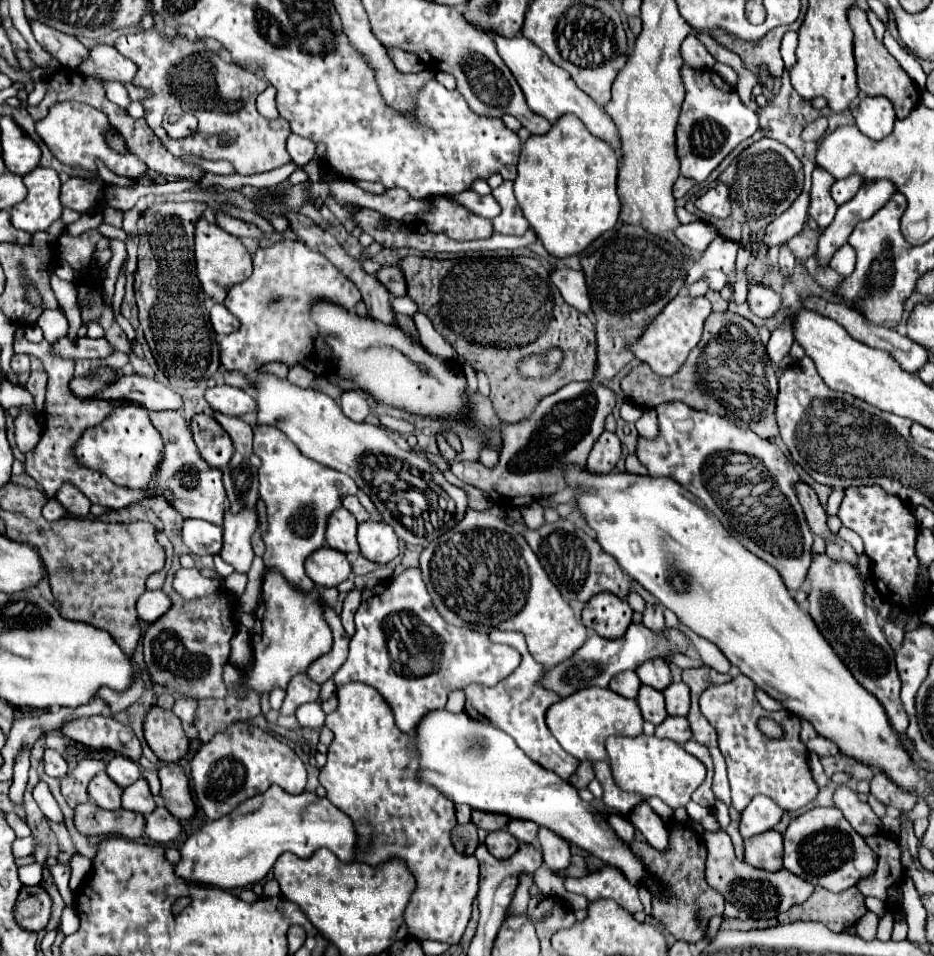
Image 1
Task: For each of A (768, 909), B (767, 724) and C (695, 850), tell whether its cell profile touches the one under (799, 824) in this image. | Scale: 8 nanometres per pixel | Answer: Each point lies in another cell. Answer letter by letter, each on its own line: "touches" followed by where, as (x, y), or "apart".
A: touches (798, 876)
B: apart
C: apart

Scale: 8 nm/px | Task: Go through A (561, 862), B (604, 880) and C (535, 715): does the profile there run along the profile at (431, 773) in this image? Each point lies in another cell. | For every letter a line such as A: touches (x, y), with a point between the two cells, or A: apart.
A: touches (555, 833)
B: touches (623, 873)
C: touches (516, 744)

